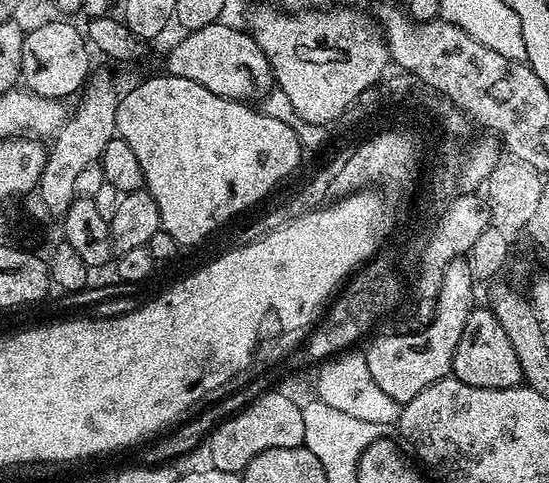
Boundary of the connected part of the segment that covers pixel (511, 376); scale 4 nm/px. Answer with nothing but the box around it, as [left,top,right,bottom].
[451,309,523,388]

